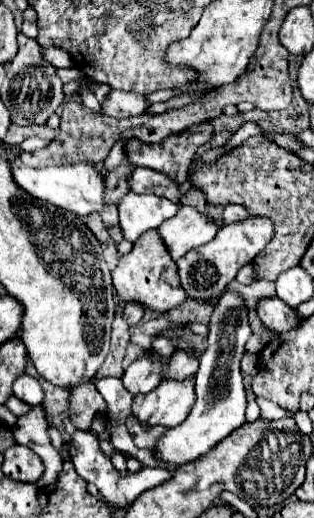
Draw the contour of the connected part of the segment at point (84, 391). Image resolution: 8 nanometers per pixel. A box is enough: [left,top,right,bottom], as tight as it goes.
[67,383,107,431]

